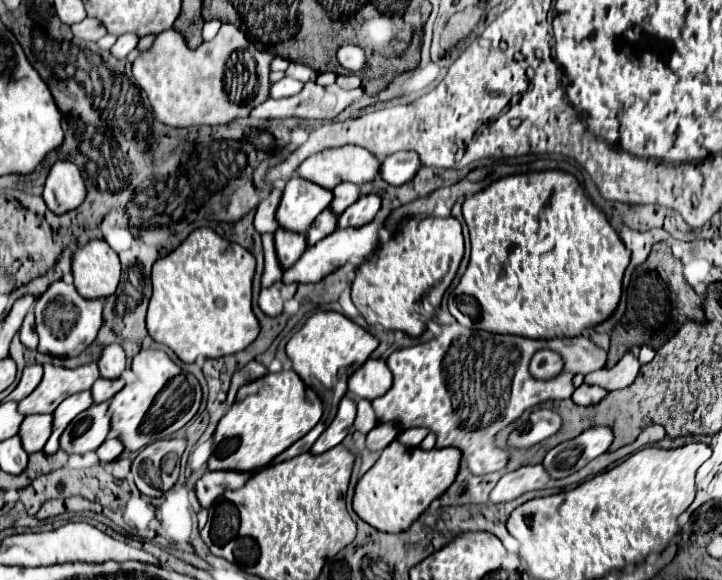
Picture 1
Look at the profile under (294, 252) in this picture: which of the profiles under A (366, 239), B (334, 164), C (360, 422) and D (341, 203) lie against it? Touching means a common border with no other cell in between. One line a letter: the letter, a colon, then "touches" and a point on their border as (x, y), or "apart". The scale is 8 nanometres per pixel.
A: touches (297, 259)
B: apart
C: apart
D: apart

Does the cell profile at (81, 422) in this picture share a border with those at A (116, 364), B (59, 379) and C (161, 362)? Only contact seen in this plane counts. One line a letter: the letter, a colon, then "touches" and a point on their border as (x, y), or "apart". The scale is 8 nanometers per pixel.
A: apart
B: apart
C: touches (109, 418)

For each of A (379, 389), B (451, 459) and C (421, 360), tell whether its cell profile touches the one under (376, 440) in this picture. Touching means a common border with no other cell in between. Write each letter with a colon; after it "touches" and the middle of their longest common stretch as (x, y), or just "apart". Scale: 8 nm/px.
A: apart
B: touches (388, 444)
C: touches (390, 423)

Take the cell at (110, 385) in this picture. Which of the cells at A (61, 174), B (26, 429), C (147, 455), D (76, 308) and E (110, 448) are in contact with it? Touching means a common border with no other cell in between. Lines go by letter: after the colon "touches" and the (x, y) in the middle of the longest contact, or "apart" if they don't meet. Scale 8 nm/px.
A: apart
B: apart
C: apart
D: apart
E: apart

